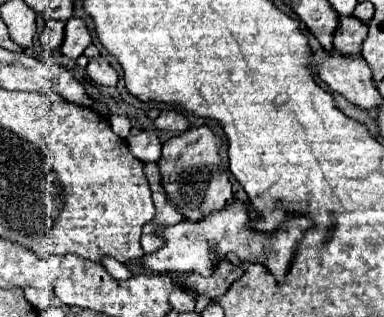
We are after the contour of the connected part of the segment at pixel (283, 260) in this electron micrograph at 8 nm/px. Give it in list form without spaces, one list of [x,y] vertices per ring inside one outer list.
[[[231,200],[223,210],[211,212],[211,216],[205,216],[203,220],[187,220],[161,228],[161,238],[165,240],[165,246],[161,250],[155,250],[153,254],[143,254],[139,262],[143,268],[149,268],[153,272],[197,272],[201,276],[211,276],[215,262],[219,258],[225,258],[229,252],[235,252],[241,260],[249,262],[263,262],[269,272],[275,276],[277,282],[283,282],[285,274],[291,268],[295,248],[301,242],[303,234],[311,228],[311,218],[305,216],[291,216],[287,218],[273,234],[257,232],[253,230],[253,220],[249,218],[249,208],[241,200]]]

